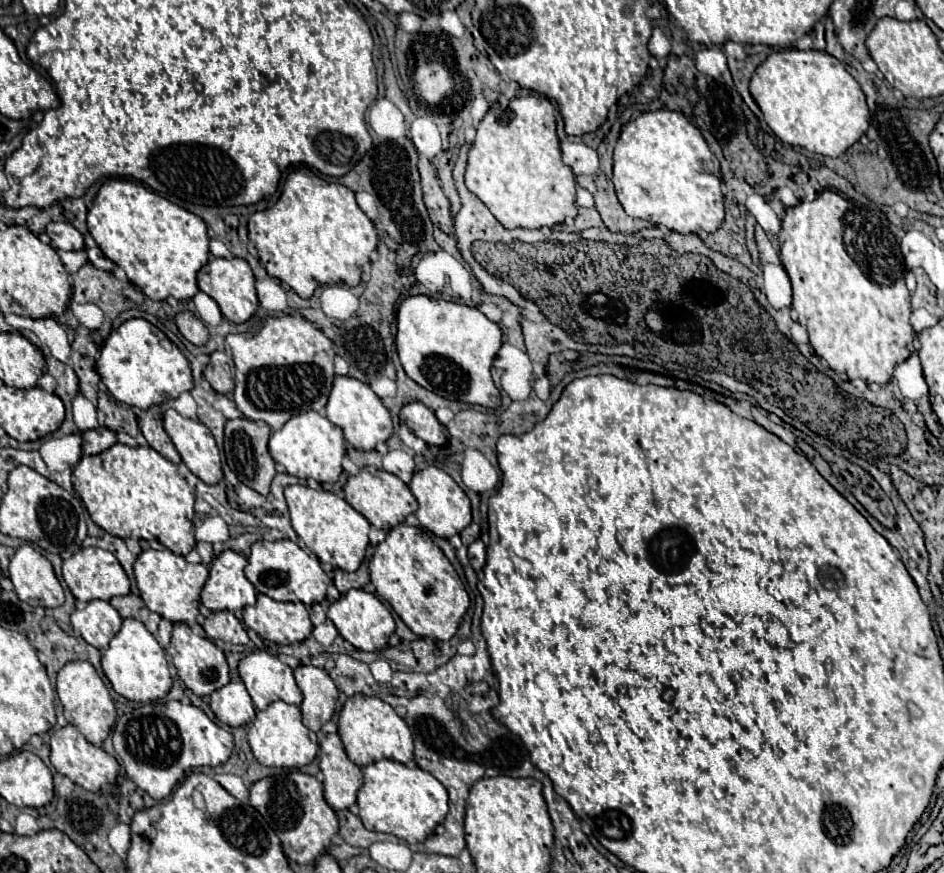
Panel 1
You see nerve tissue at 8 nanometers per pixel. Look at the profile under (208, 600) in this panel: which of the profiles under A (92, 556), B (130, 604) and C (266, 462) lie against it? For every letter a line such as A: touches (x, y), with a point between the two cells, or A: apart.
A: apart
B: apart
C: apart

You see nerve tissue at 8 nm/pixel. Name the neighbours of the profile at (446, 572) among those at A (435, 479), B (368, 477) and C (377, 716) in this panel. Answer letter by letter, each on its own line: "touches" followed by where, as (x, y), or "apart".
A: touches (422, 526)
B: touches (397, 525)
C: apart

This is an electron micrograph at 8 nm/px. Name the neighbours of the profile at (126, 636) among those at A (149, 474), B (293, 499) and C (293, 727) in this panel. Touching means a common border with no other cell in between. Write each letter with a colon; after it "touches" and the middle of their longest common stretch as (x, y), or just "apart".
A: apart
B: apart
C: apart

